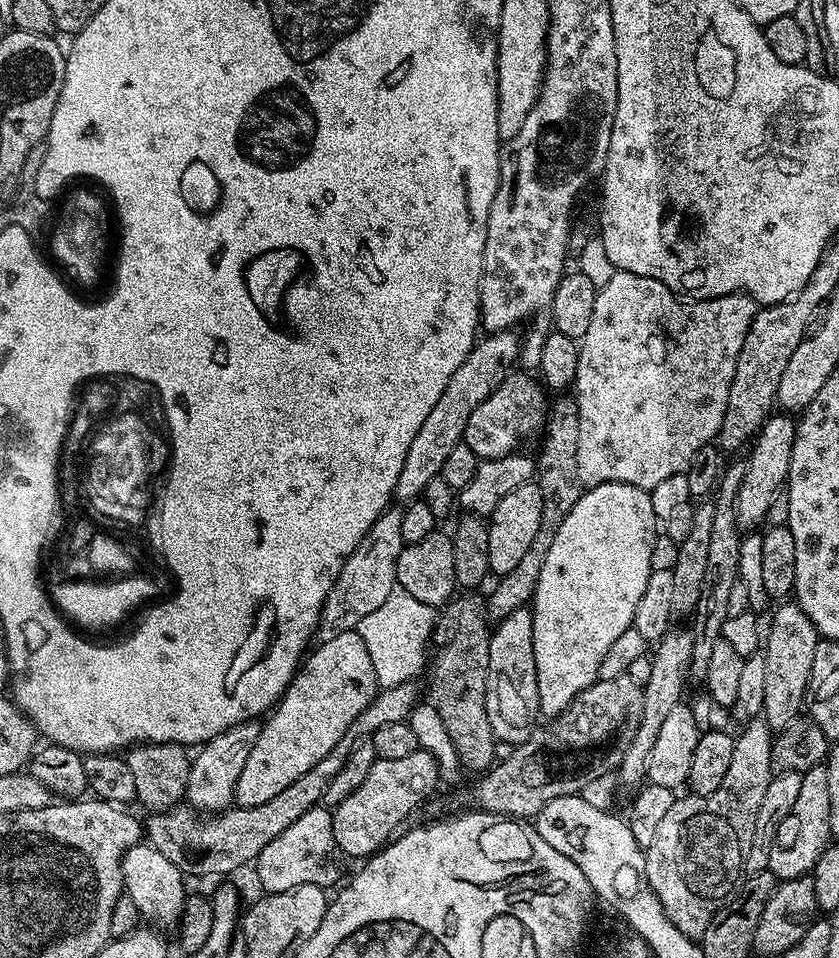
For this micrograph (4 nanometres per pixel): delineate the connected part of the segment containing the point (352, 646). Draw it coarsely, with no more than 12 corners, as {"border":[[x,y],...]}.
{"border":[[357,632],[317,643],[263,721],[235,803],[262,806],[377,691]]}

